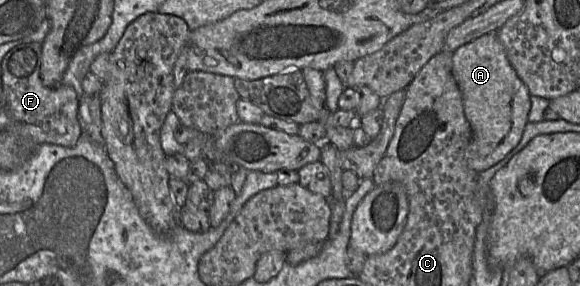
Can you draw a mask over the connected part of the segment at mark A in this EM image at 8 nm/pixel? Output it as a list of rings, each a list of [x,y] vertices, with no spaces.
[[[497,33],[483,35],[453,52],[452,75],[461,91],[464,114],[471,127],[471,141],[465,151],[470,169],[480,173],[503,160],[520,142],[531,108],[530,93],[510,64]]]

